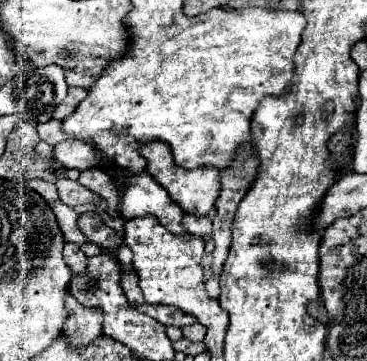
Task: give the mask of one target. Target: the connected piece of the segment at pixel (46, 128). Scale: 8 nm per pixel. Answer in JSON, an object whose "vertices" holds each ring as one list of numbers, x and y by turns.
{"vertices":[[54,118,46,124,38,124,38,136,42,140,46,140,48,144,52,144,52,146,54,146,54,142,60,142,60,140,66,138,66,134,62,130,62,122,58,122]]}

